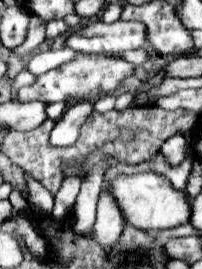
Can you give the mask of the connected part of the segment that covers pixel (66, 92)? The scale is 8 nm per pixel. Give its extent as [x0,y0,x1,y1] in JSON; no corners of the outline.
[19,54,135,102]

